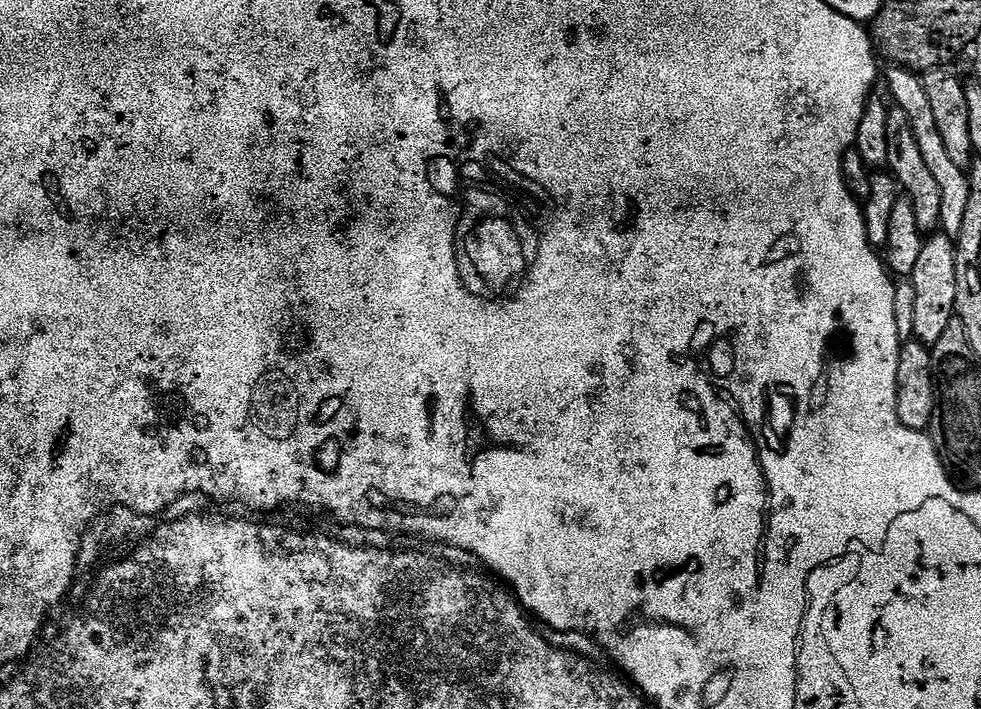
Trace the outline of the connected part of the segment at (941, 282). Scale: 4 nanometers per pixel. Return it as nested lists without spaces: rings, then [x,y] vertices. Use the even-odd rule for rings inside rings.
[[[932,234],[927,237],[922,246],[922,255],[914,265],[910,282],[914,286],[914,330],[913,337],[920,343],[929,346],[942,338],[948,332],[948,327],[954,323],[956,316],[956,243],[953,237],[943,234]]]

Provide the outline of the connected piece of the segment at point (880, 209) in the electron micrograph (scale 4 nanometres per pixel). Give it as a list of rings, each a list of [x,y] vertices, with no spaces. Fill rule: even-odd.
[[[895,106],[888,109],[886,143],[890,146],[887,170],[877,171],[873,175],[870,182],[870,198],[863,201],[862,204],[866,238],[877,250],[884,250],[888,247],[890,213],[894,211],[894,202],[898,199],[896,180],[904,187],[903,195],[914,206],[914,218],[918,218],[921,232],[935,233],[940,228],[940,215],[942,214],[942,190],[938,190],[938,182],[934,182],[934,174],[930,174],[930,166],[926,166],[926,158],[922,158],[922,149],[918,146],[918,138],[914,138],[914,130],[910,126],[906,114],[902,114],[902,110]],[[888,170],[896,175],[896,180],[890,173],[884,172]]]

